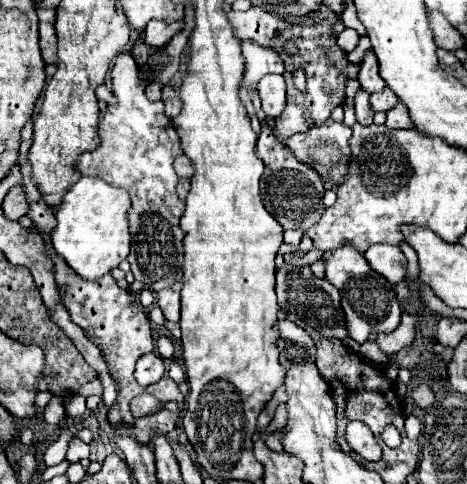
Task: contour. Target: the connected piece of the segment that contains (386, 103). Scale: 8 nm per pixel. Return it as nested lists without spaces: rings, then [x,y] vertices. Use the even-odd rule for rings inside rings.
[[[385,88],[381,92],[373,92],[369,96],[369,102],[371,102],[371,108],[375,112],[387,112],[389,108],[395,106],[395,94],[389,88]]]

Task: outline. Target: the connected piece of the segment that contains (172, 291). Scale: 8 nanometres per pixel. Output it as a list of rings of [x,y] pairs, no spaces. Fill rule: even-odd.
[[[176,282],[173,286],[161,290],[157,294],[157,304],[163,310],[165,318],[171,322],[179,322],[181,316],[181,286],[182,282]]]

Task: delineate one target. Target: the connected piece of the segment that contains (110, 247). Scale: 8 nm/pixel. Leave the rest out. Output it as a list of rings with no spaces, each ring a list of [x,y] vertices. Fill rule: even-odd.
[[[81,178],[67,192],[55,212],[57,226],[51,230],[51,244],[55,252],[85,280],[97,280],[111,272],[127,258],[129,252],[131,236],[125,216],[129,204],[129,196],[123,190],[109,186],[99,178]]]

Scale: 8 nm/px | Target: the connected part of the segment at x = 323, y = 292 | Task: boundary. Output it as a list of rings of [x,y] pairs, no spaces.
[[[283,262],[283,266],[277,268],[275,278],[277,278],[277,286],[275,286],[277,302],[279,302],[281,312],[293,314],[295,318],[299,318],[303,324],[317,330],[325,338],[339,338],[339,340],[349,338],[345,312],[341,308],[341,294],[331,282],[327,282],[325,278],[317,278],[311,272],[311,266],[299,266],[297,268],[289,262]]]

